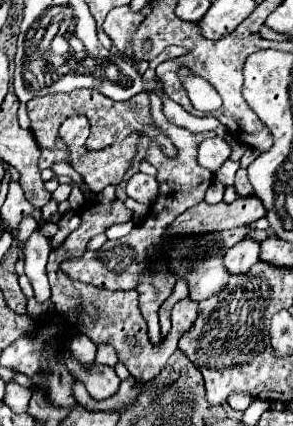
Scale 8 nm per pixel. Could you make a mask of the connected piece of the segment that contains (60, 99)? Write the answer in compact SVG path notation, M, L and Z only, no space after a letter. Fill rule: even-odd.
M76 89L74 93L50 93L46 97L36 97L28 103L28 115L32 121L32 133L36 137L36 143L42 149L52 149L54 141L58 139L58 127L62 125L62 121L70 115L86 115L90 119L90 137L86 139L86 147L88 149L106 149L116 141L122 141L128 137L128 133L132 131L140 131L146 133L154 143L158 143L158 147L166 153L166 157L174 157L176 149L174 143L158 131L158 127L152 121L150 115L150 97L148 93L140 93L130 101L124 103L116 103L110 101L108 97L104 97L98 91L90 91L90 89Z

